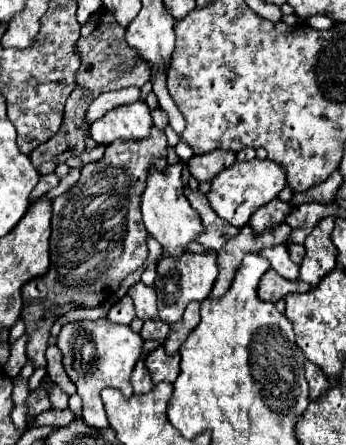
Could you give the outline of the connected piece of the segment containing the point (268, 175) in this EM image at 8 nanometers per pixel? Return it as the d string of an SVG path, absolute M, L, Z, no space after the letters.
M252 159L244 163L234 163L226 171L218 173L212 179L208 201L210 201L210 207L218 213L218 217L222 217L230 225L244 227L248 223L248 217L262 205L276 199L284 187L286 187L284 165L272 159Z

